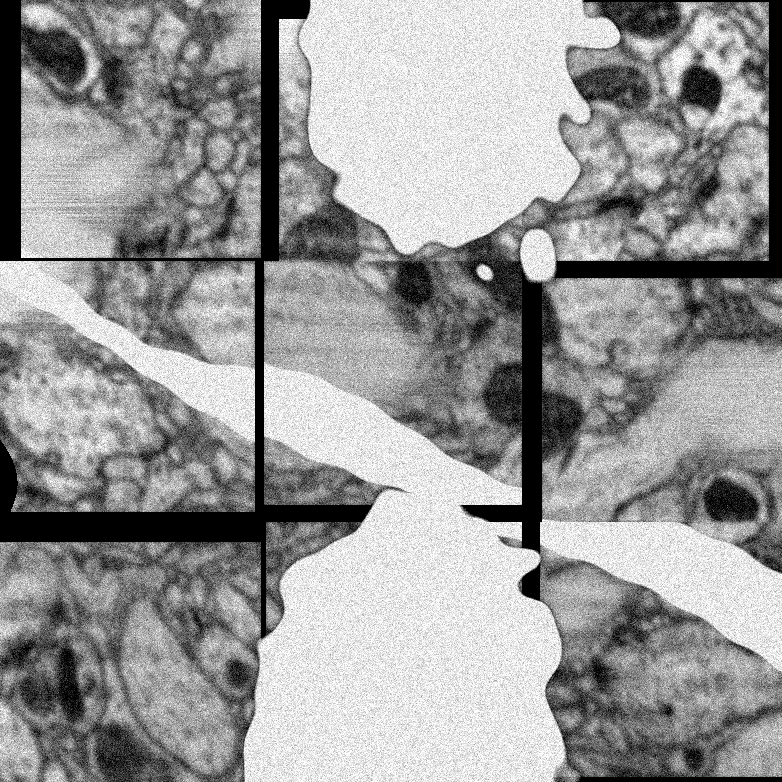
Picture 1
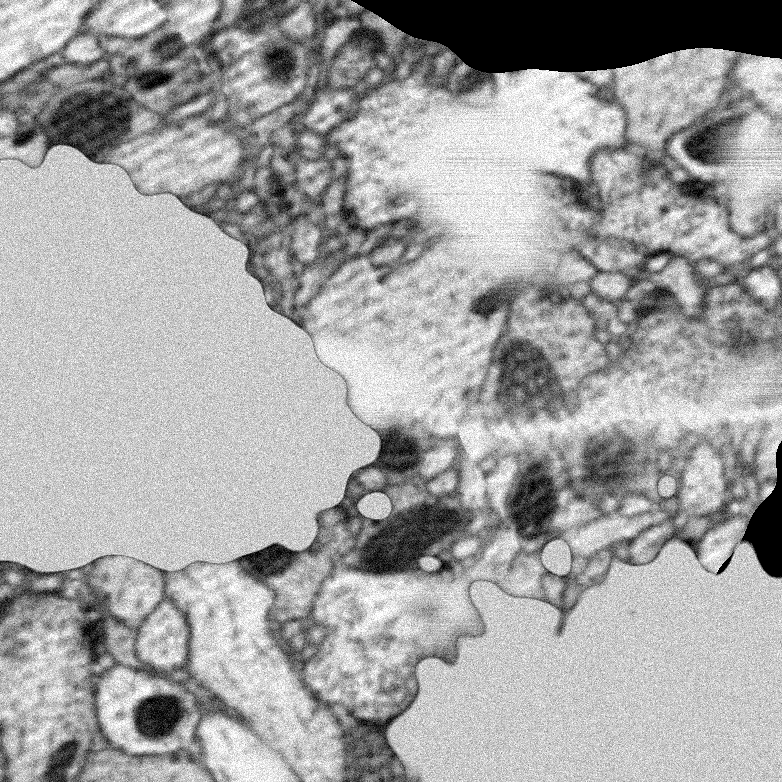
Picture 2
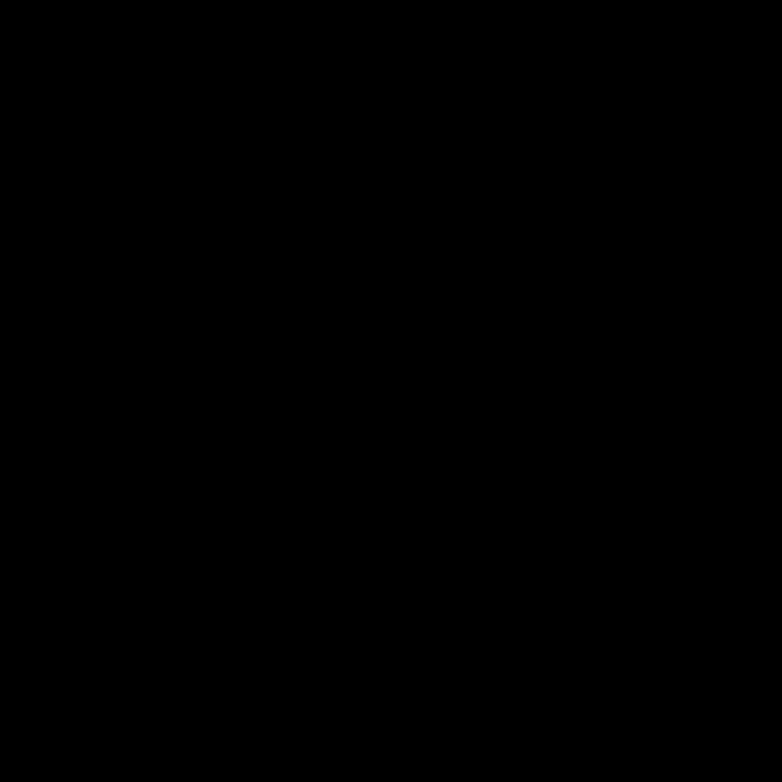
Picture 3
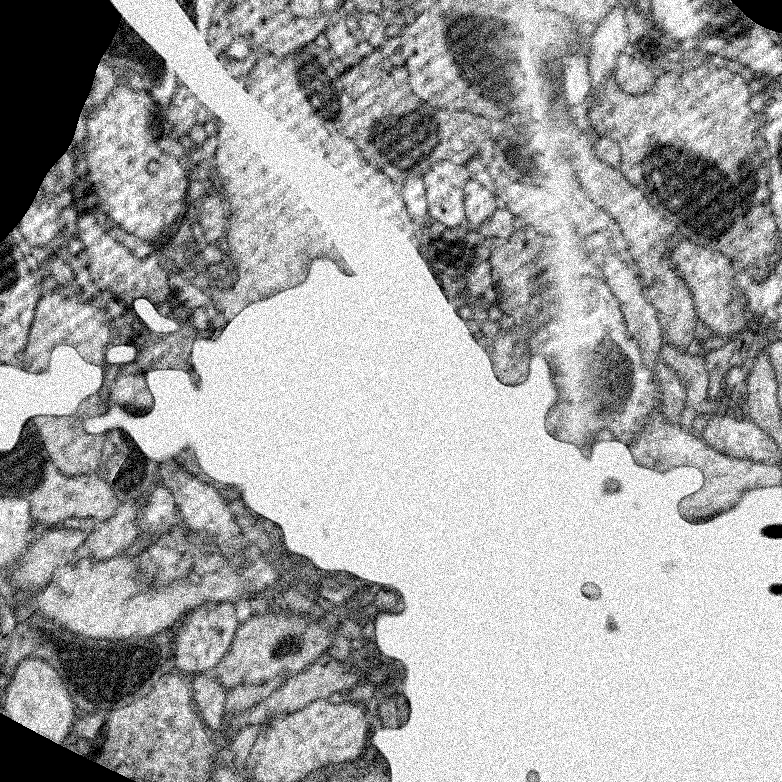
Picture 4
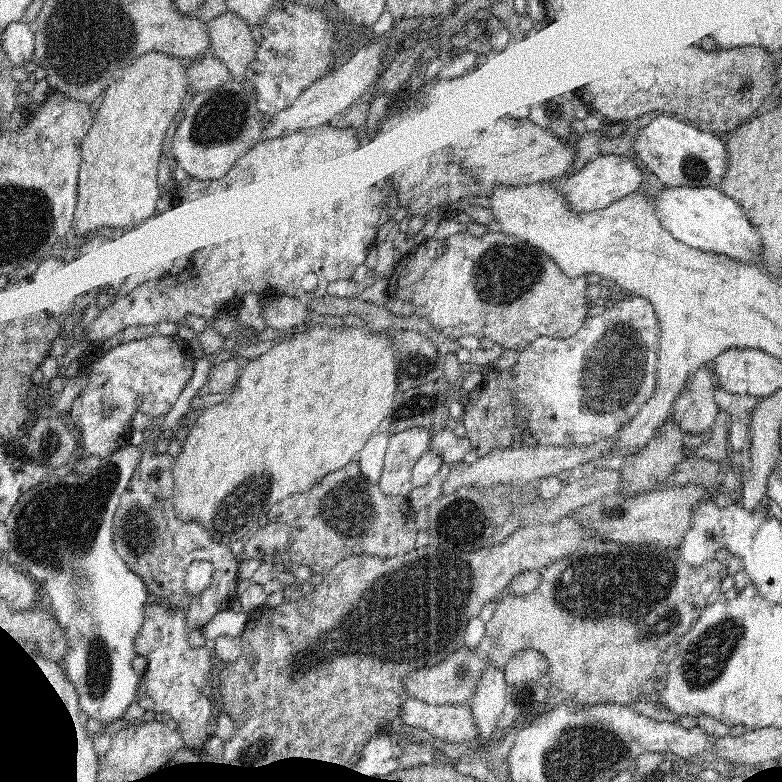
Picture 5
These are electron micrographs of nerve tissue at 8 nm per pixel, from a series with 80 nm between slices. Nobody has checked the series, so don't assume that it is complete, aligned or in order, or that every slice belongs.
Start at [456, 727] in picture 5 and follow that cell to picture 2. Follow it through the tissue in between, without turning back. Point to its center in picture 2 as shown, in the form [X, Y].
[703, 489]

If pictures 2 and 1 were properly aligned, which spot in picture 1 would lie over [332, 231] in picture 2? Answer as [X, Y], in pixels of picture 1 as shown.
[191, 447]

